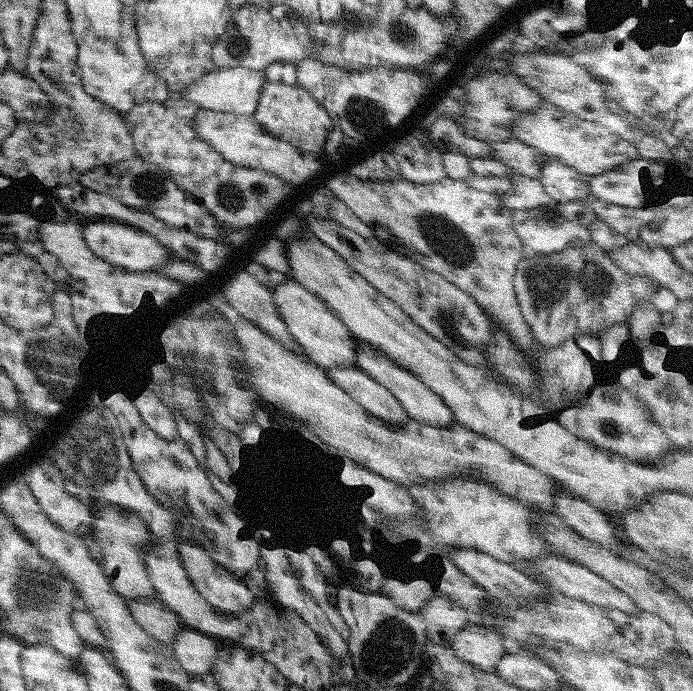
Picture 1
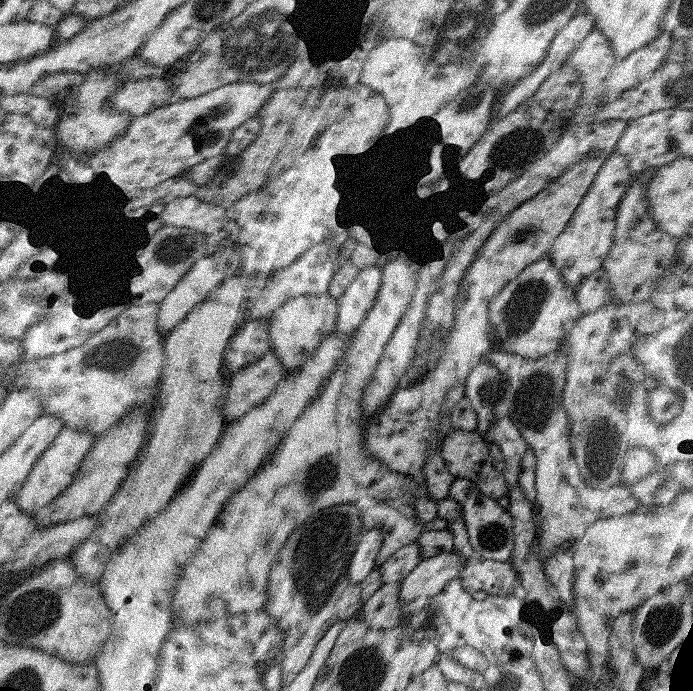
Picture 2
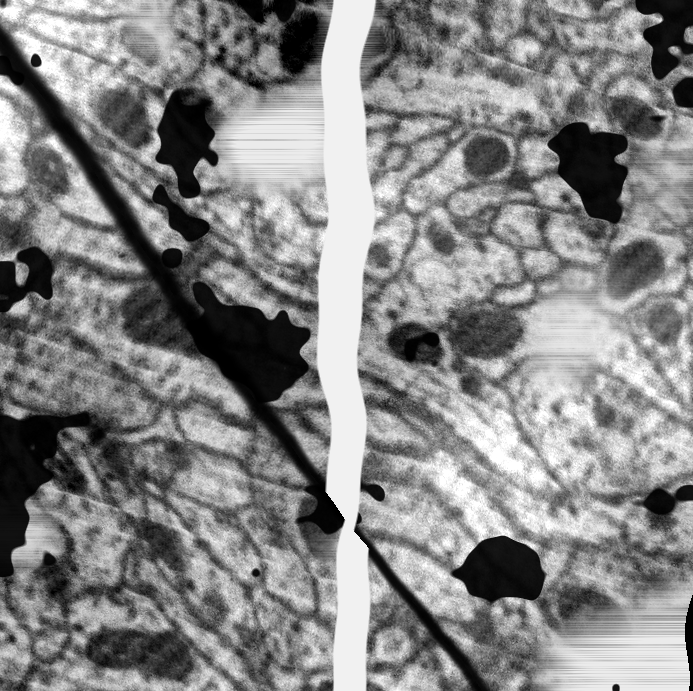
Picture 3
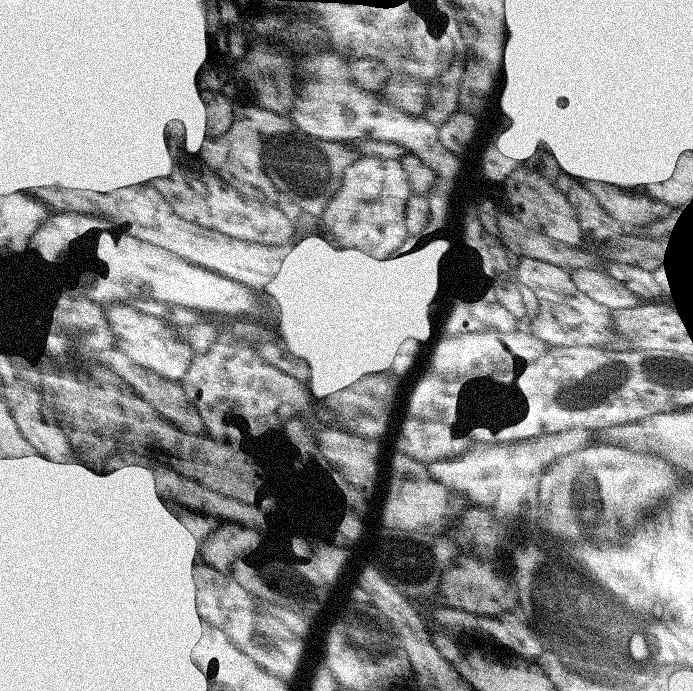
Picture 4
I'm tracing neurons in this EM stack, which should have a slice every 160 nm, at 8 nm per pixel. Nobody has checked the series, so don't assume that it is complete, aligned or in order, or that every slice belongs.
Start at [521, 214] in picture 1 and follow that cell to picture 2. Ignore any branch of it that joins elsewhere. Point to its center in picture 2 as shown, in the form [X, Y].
[369, 545]

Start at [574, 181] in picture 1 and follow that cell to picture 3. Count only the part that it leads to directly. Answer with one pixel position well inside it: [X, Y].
[542, 264]

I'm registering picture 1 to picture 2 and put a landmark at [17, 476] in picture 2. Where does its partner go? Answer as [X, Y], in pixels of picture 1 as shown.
[568, 604]

